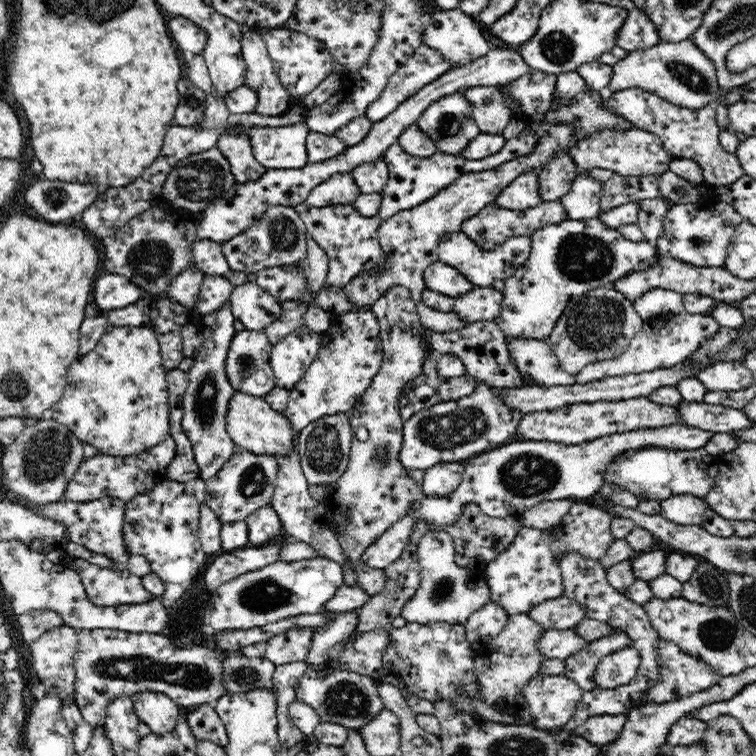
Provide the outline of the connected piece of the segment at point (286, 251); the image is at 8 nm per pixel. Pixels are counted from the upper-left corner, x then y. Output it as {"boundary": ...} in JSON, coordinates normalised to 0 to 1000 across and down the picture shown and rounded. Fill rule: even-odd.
{"boundary":[[[357,272],[324,307],[292,323],[307,357],[328,361],[361,352],[394,351],[405,341],[406,304],[403,294],[386,272]]]}

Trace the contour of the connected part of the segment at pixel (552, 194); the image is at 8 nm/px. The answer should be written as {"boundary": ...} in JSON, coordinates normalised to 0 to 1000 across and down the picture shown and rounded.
{"boundary":[[[753,201],[739,202],[725,212],[724,220],[713,225],[712,249],[718,267],[741,266],[755,250],[757,239],[762,235],[763,221]]]}

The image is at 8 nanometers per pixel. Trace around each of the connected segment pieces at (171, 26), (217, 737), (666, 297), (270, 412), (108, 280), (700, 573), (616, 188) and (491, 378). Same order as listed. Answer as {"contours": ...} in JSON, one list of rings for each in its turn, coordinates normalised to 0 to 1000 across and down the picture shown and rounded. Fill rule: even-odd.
{"contours":[[[[220,20],[220,34],[235,65],[247,74],[266,71],[274,48],[263,34],[247,24],[225,20]]],[[[266,933],[257,942],[247,943],[246,951],[249,951],[249,962],[253,963],[253,970],[261,980],[275,979],[294,988],[302,984],[299,960],[291,954],[288,944],[283,940],[283,934]]],[[[858,384],[837,398],[837,403],[852,425],[866,421],[870,417],[906,413],[903,390],[889,384]]],[[[311,519],[302,532],[299,558],[302,574],[319,597],[356,601],[370,606],[378,603],[389,587],[389,567],[384,557],[374,546],[362,542],[348,525]]],[[[140,362],[124,373],[124,399],[138,413],[164,407],[196,390],[201,389],[157,362]]],[[[926,741],[921,757],[913,761],[913,767],[902,771],[905,795],[921,796],[933,802],[963,803],[966,775],[960,758],[947,749]]],[[[787,224],[776,231],[796,243],[794,280],[804,280],[833,267],[876,262],[870,246],[870,231],[831,234],[798,224]]],[[[632,425],[618,427],[608,437],[594,440],[567,438],[566,455],[573,466],[582,471],[590,467],[603,470],[616,484],[618,495],[627,497],[635,505],[656,513],[688,513],[702,508],[702,501],[693,493],[685,493],[683,483],[673,472],[668,442],[655,425]]]]}

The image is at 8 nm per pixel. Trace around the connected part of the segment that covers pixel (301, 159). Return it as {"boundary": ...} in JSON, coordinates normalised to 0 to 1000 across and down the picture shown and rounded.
{"boundary":[[[403,163],[373,169],[302,165],[302,179],[328,179],[336,209],[352,224],[392,224],[405,220],[407,177],[410,172]]]}

